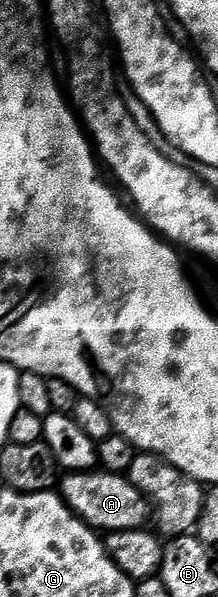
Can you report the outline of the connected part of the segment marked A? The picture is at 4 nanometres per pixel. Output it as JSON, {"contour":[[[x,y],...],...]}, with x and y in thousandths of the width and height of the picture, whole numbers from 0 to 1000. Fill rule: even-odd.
{"contour":[[[468,786],[294,794],[280,802],[280,827],[312,849],[404,883],[454,893],[651,889],[702,863],[693,844],[578,796],[523,796]]]}

